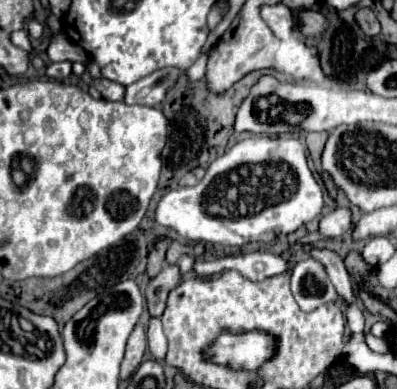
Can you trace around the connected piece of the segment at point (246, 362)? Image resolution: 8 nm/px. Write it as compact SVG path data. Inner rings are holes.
M254 331L244 335L222 333L206 357L214 363L228 365L232 369L256 369L266 359L270 359L274 349L274 339L266 333Z

